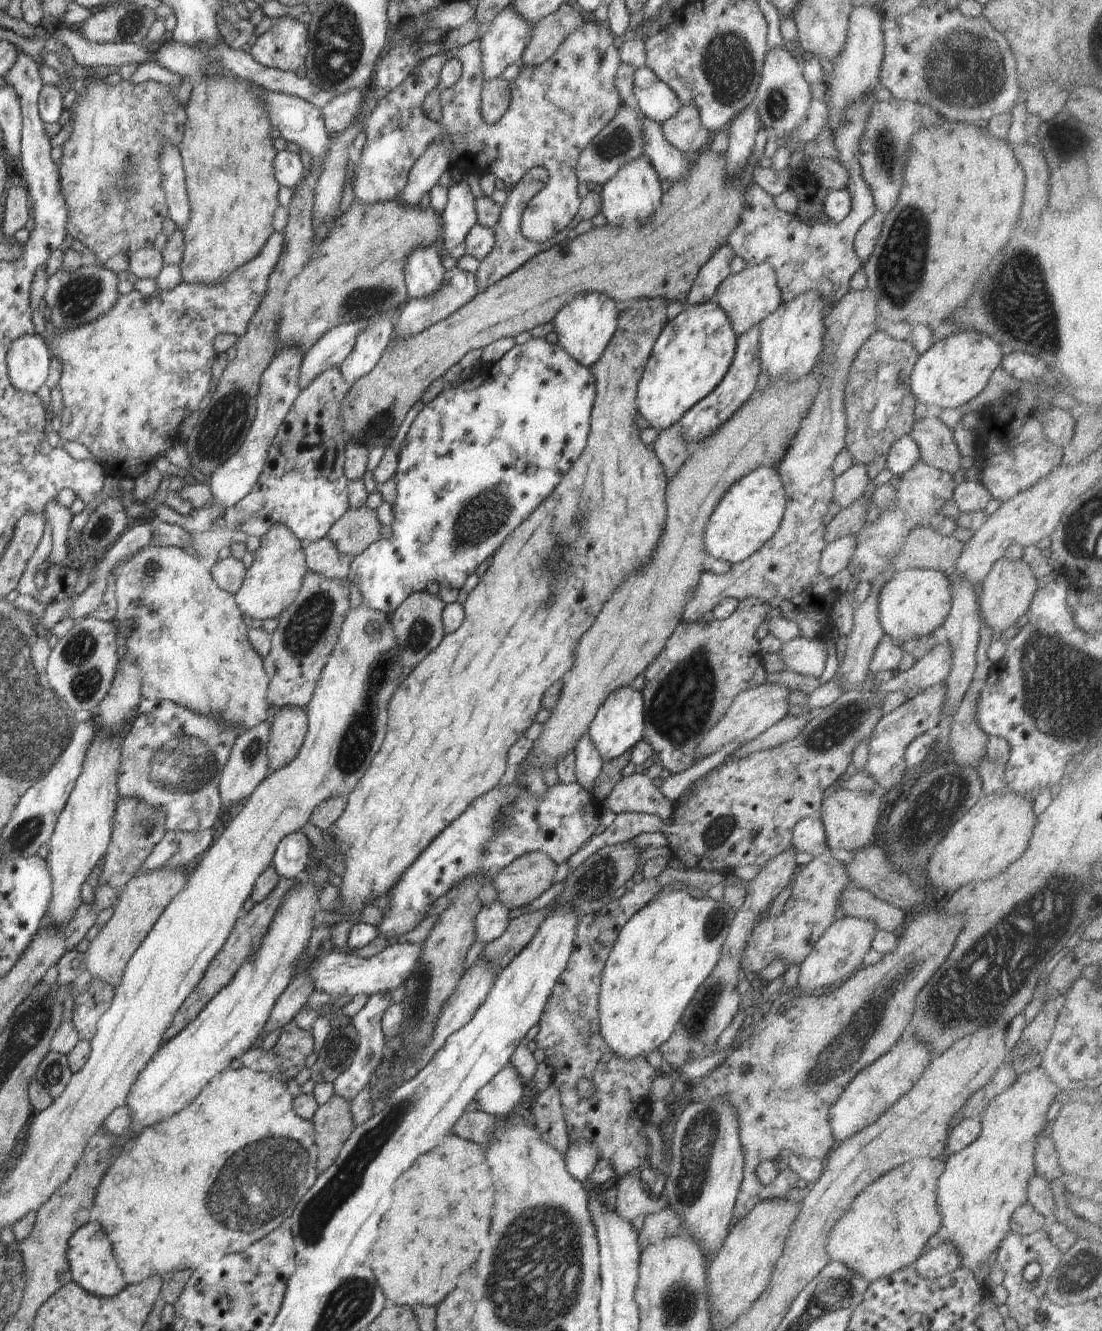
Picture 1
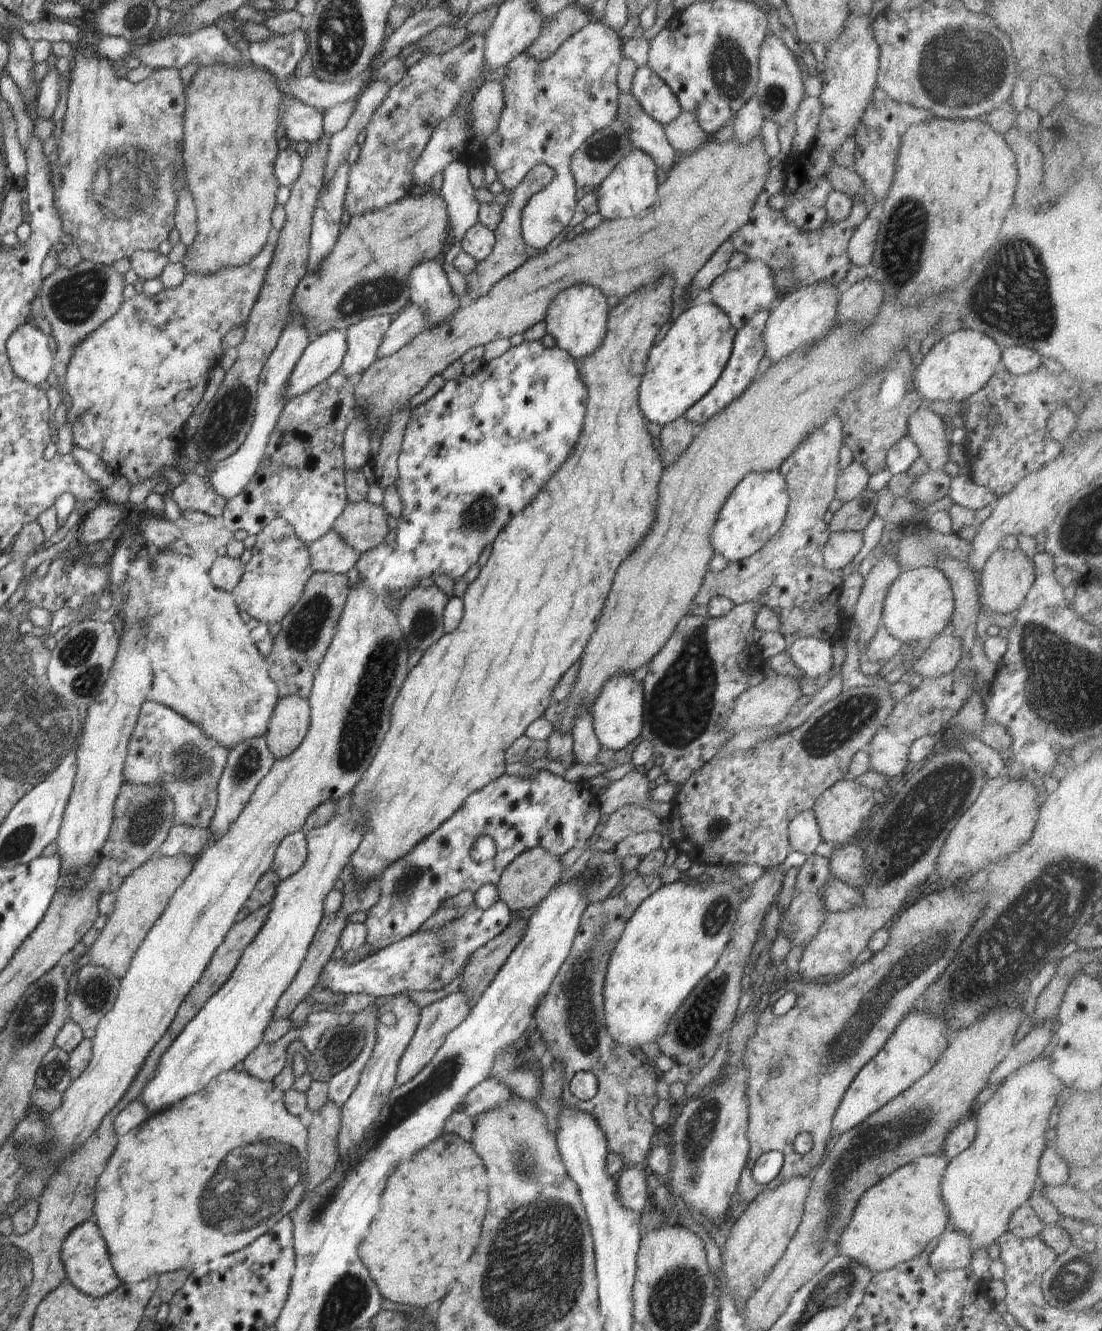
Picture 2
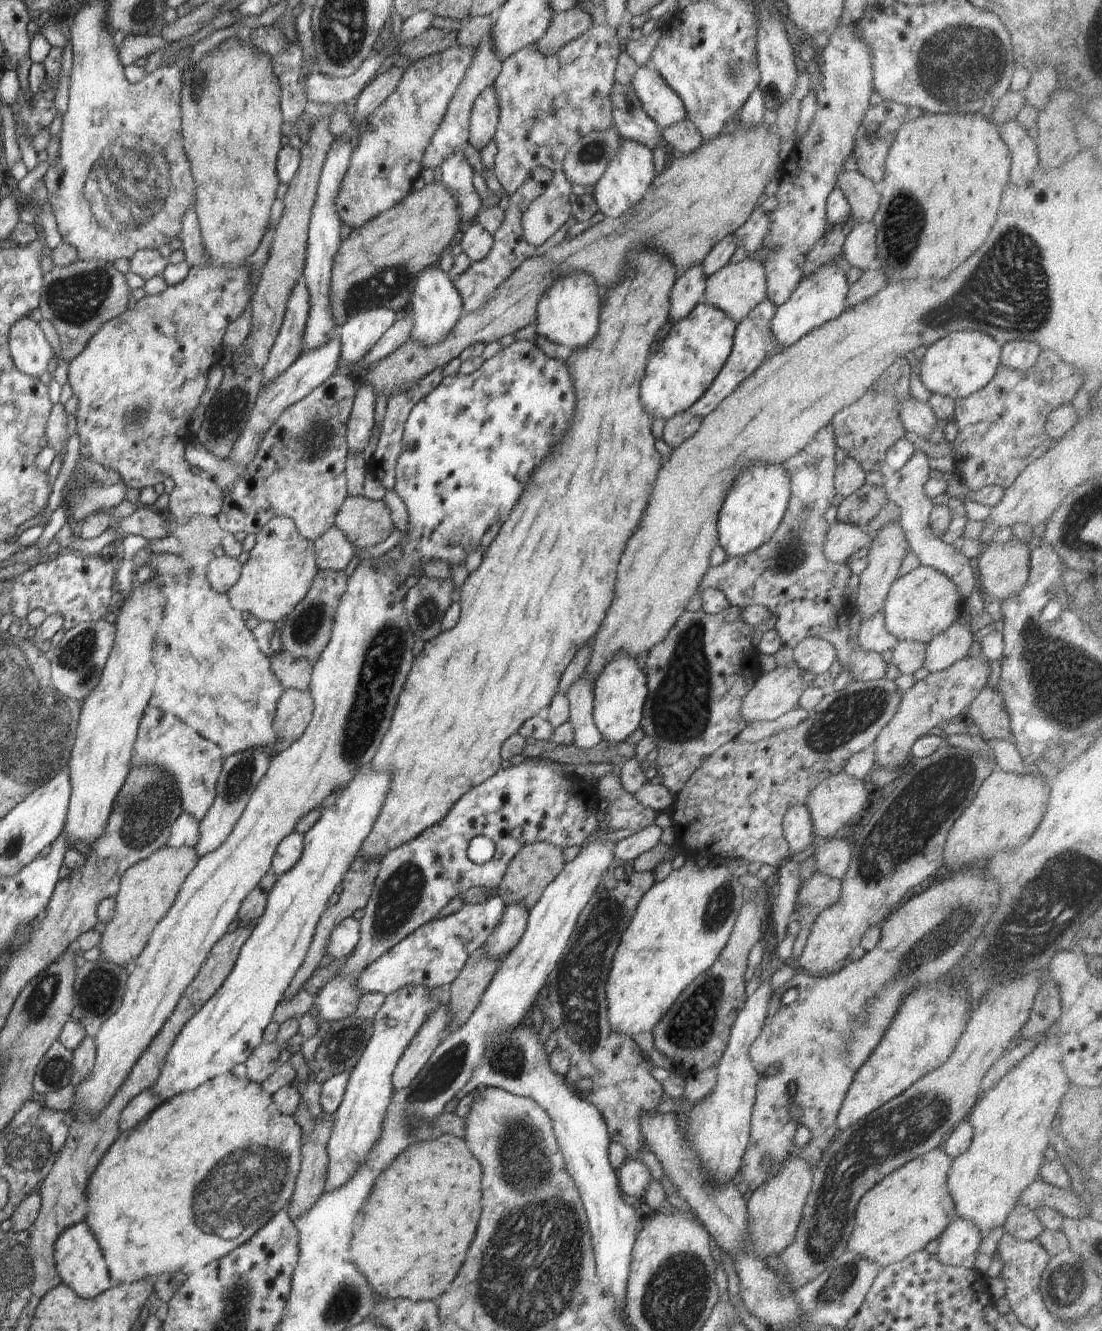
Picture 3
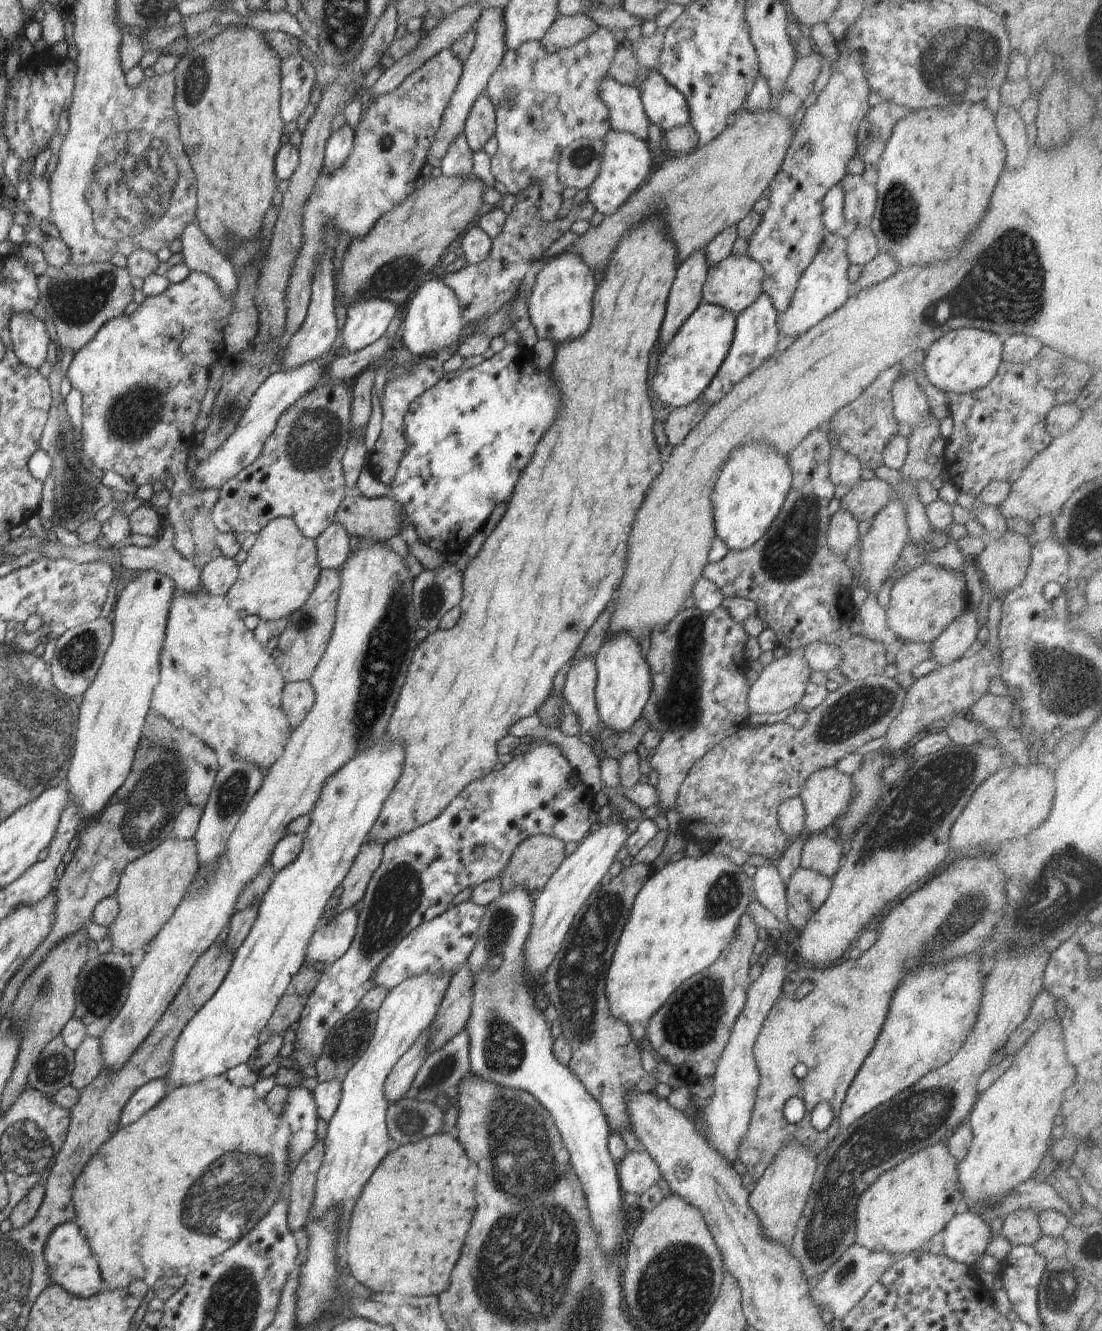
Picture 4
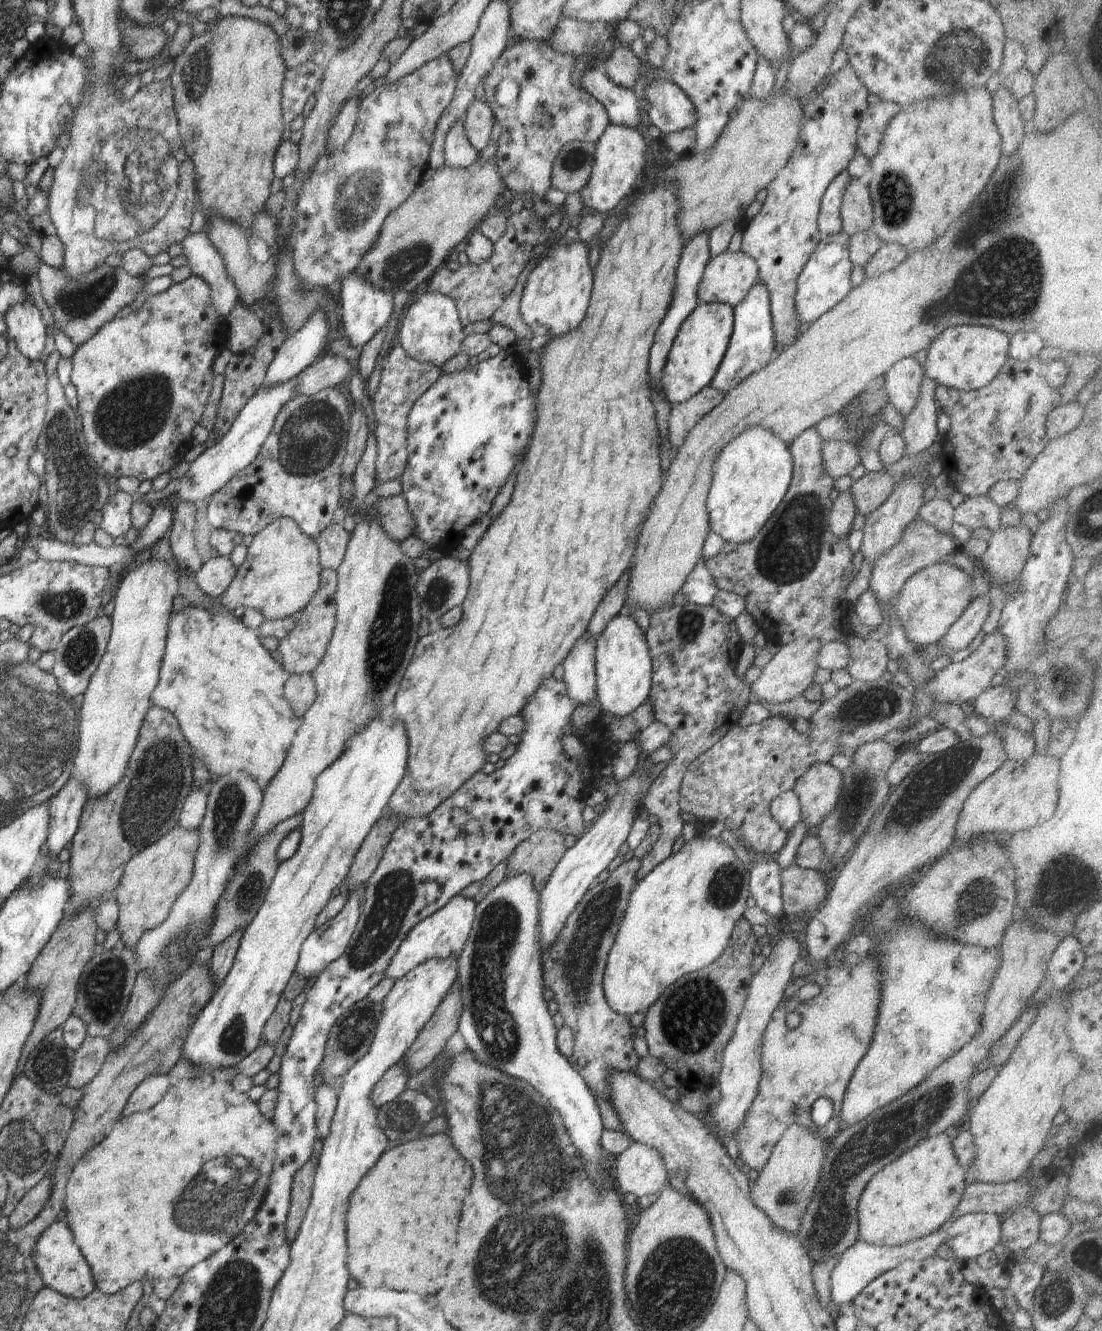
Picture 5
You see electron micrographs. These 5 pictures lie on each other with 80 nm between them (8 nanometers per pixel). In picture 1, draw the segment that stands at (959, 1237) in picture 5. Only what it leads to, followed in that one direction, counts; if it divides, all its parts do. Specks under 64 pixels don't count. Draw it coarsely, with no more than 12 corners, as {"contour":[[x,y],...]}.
{"contour":[[943,1240],[913,1266],[920,1278],[942,1278],[960,1267],[956,1246]]}

